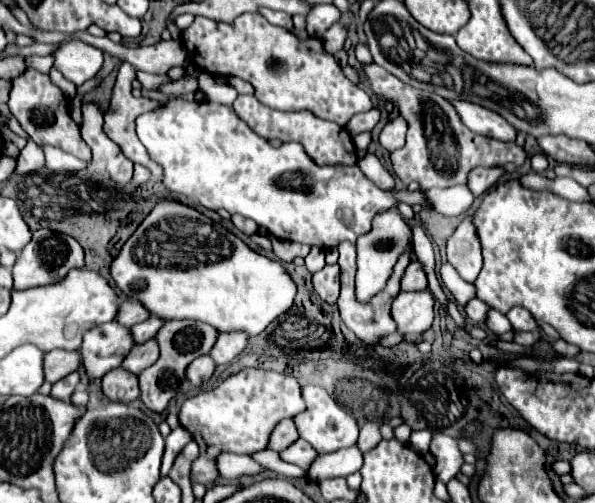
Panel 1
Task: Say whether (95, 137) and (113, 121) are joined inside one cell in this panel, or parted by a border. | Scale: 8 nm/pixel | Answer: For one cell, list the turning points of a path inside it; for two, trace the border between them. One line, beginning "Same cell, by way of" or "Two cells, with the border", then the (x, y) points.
Two cells, with the border (105, 111), (103, 128), (106, 135), (114, 143), (117, 143), (122, 153), (135, 164)

